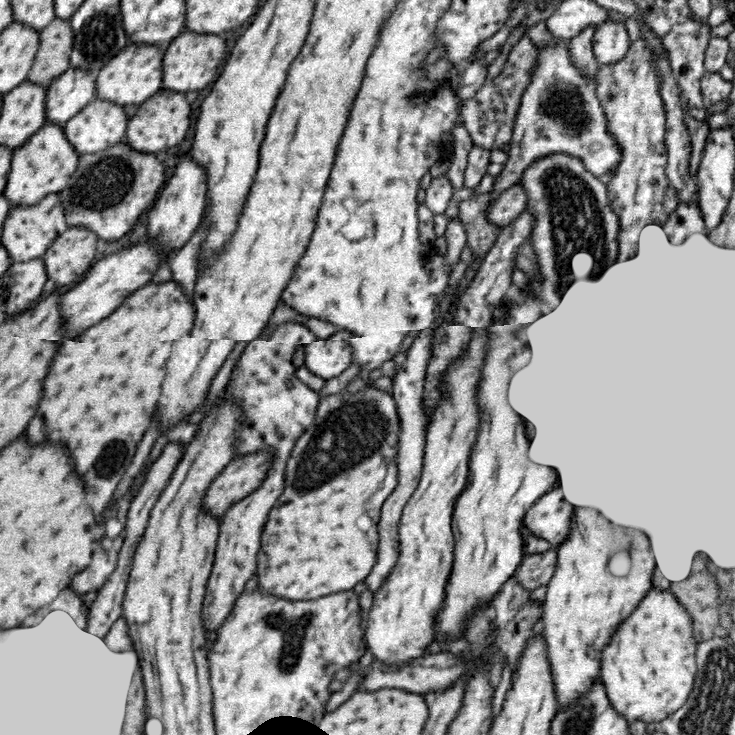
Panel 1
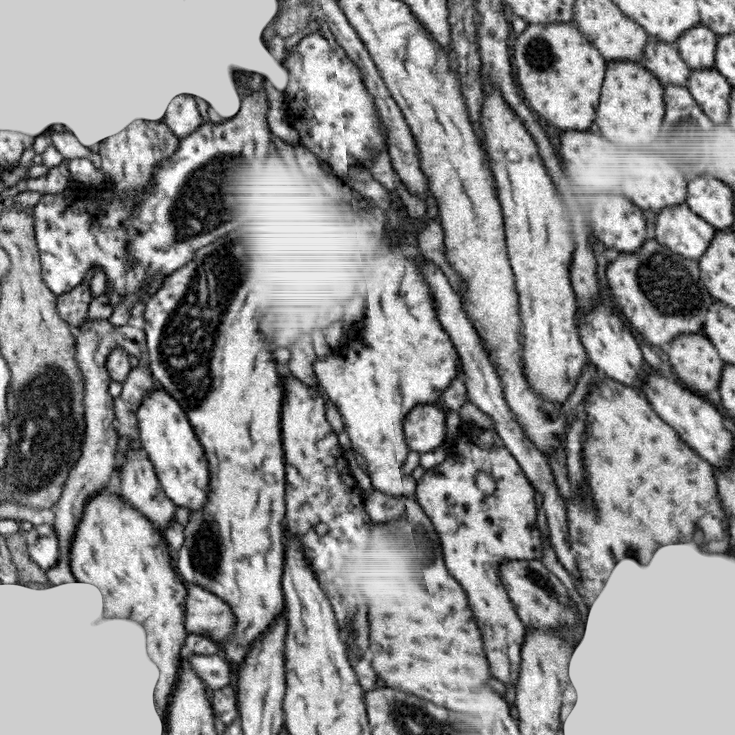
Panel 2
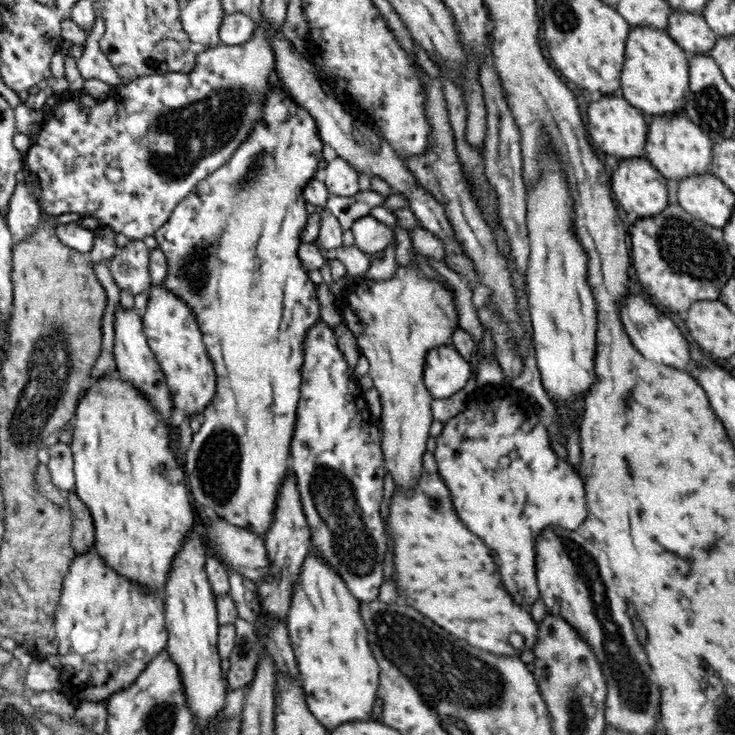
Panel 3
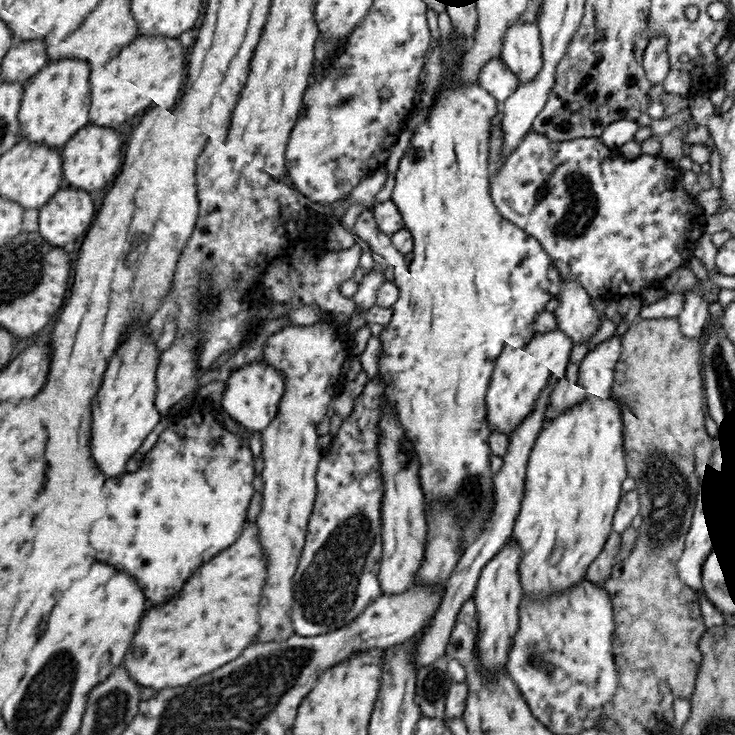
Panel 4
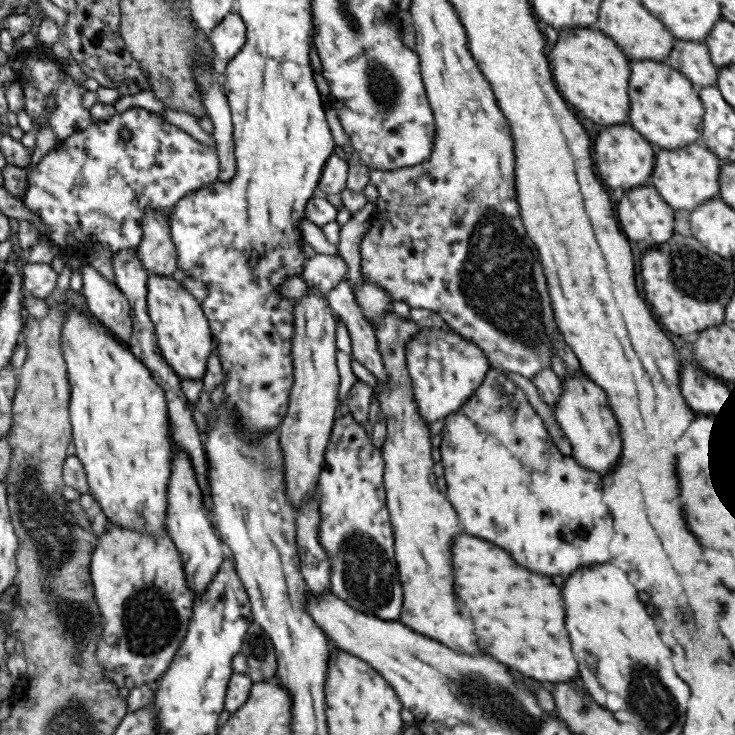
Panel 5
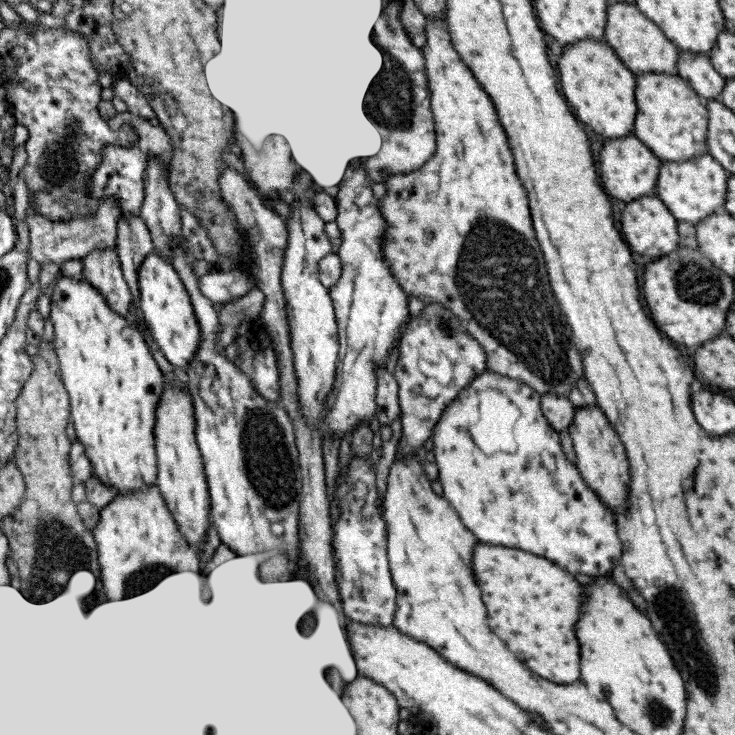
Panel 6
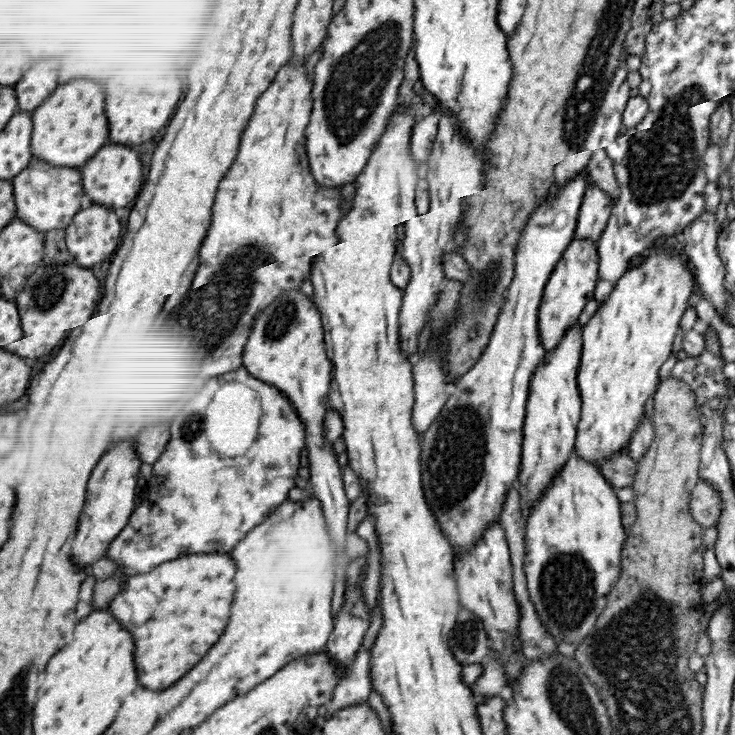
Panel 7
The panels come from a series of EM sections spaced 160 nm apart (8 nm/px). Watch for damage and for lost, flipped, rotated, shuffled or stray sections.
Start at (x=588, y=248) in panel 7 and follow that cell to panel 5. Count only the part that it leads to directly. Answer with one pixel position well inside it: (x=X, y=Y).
(x=182, y=333)

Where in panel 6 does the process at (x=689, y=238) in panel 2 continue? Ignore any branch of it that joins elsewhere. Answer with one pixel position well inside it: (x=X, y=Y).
(x=723, y=240)

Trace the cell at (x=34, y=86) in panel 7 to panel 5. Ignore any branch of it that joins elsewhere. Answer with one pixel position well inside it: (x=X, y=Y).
(x=691, y=58)

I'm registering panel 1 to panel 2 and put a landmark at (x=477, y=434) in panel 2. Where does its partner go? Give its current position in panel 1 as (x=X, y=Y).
(x=266, y=351)

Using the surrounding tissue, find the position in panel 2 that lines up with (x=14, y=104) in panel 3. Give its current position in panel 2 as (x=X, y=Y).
(x=0, y=181)

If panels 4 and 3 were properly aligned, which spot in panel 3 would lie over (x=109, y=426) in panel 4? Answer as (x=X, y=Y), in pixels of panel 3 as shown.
(x=584, y=404)

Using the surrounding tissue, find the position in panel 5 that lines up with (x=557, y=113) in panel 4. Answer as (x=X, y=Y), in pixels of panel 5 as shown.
(x=169, y=78)

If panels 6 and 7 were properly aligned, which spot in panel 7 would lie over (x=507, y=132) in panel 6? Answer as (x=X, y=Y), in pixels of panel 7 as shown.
(x=238, y=128)

